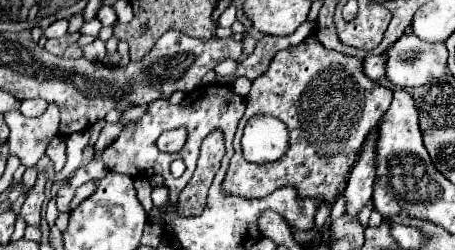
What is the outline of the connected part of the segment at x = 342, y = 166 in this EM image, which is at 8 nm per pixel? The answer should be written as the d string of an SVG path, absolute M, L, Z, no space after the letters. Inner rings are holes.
M309 35L297 47L279 51L273 57L269 69L253 81L251 93L247 95L247 111L245 111L243 119L239 121L239 129L237 129L235 141L233 141L235 155L231 157L229 171L223 179L225 191L229 191L229 195L243 195L243 197L255 199L255 197L267 197L267 193L271 193L279 187L293 185L299 199L319 197L321 201L329 201L335 195L339 195L345 189L345 181L347 181L349 169L355 161L355 153L363 145L367 133L379 125L381 117L385 115L385 111L389 109L391 99L393 99L393 91L389 87L383 87L377 81L371 81L367 75L363 75L361 61L363 59L359 59L359 57L349 57L349 55L337 53L333 49L325 49L323 45L319 45L317 35ZM253 115L273 115L287 125L289 151L281 159L277 159L273 163L265 163L265 165L255 165L255 163L249 163L247 159L243 159L241 135L243 135L245 123Z

